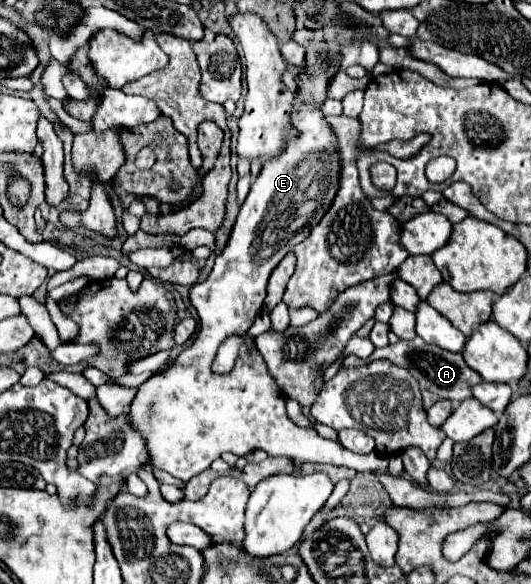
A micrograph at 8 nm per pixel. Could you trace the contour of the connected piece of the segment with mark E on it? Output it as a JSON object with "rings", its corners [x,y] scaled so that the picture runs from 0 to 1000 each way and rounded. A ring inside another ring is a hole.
{"rings":[[[589,70],[574,87],[574,115],[559,128],[559,166],[552,170],[552,190],[548,190],[548,214],[556,224],[563,224],[559,235],[552,235],[537,255],[518,269],[495,279],[495,289],[480,303],[473,327],[454,351],[446,382],[435,396],[427,423],[409,437],[397,471],[382,481],[360,491],[360,519],[371,529],[379,543],[379,567],[371,570],[360,594],[352,594],[318,628],[311,628],[299,642],[284,646],[262,663],[258,683],[247,690],[243,711],[247,728],[258,738],[269,738],[277,745],[277,783],[281,789],[318,807],[326,817],[341,824],[356,824],[360,817],[386,807],[405,786],[416,783],[416,776],[431,772],[450,783],[495,769],[507,779],[537,779],[548,783],[556,793],[623,793],[623,796],[650,796],[669,807],[706,807],[718,813],[733,813],[733,783],[718,779],[710,772],[699,772],[691,779],[672,779],[650,769],[642,759],[608,752],[589,735],[559,731],[537,707],[537,690],[529,683],[529,670],[510,649],[510,642],[499,632],[499,622],[488,604],[469,604],[469,594],[476,580],[465,580],[465,594],[458,594],[458,608],[450,608],[450,622],[443,622],[443,635],[435,642],[405,642],[397,635],[397,615],[405,615],[405,594],[427,580],[427,574],[443,574],[450,567],[454,574],[476,557],[488,529],[495,526],[503,478],[510,464],[522,457],[522,450],[571,409],[582,406],[586,392],[608,375],[616,358],[623,354],[635,327],[638,327],[638,307],[642,307],[642,269],[635,252],[635,231],[616,211],[616,204],[605,193],[605,180],[616,170],[616,149],[623,135],[642,122],[642,77],[638,74],[616,74],[616,70]]]}

